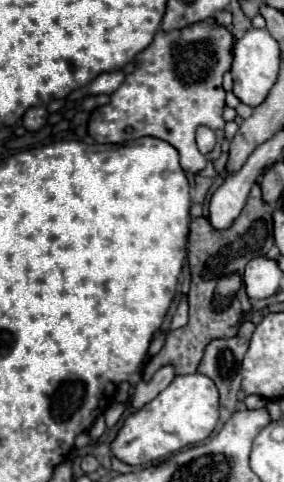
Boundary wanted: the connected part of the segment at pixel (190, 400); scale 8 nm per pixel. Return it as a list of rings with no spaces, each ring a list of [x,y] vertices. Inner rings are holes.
[[[202,373],[176,375],[174,381],[148,405],[130,415],[112,443],[112,453],[128,465],[144,465],[186,445],[204,441],[218,421],[218,389]]]

